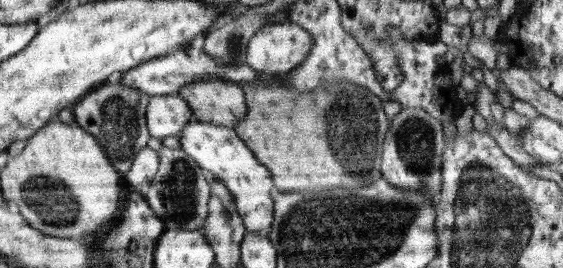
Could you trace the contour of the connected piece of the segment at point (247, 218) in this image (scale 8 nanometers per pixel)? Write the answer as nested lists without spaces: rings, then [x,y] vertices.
[[[191,120],[179,134],[180,148],[209,177],[221,180],[234,195],[237,211],[242,215],[247,232],[267,232],[272,222],[273,193],[276,191],[269,170],[263,166],[246,143],[230,127]]]

